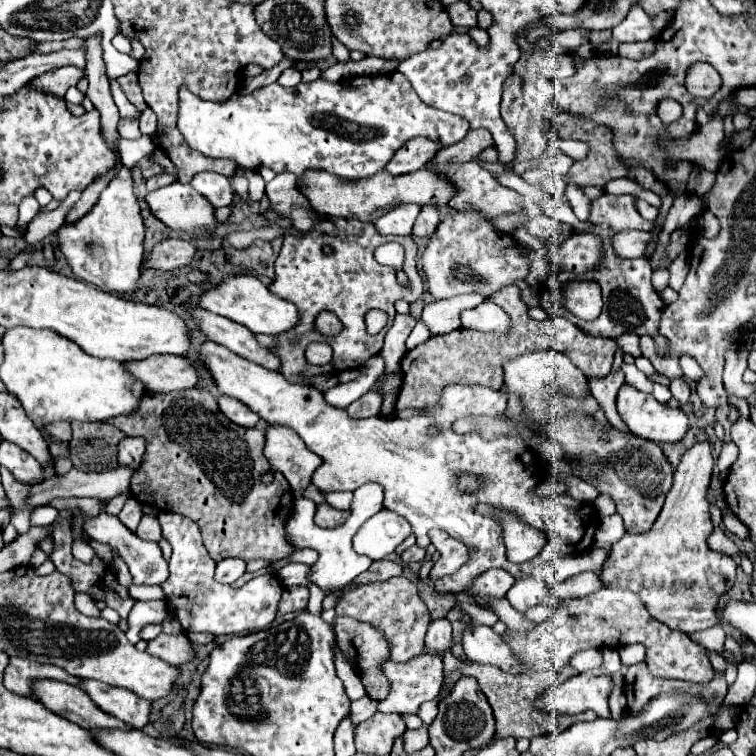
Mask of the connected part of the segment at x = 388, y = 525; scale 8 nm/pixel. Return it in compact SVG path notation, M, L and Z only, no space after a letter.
M381 509L355 533L353 549L373 561L385 559L407 535L411 535L409 523L397 513Z

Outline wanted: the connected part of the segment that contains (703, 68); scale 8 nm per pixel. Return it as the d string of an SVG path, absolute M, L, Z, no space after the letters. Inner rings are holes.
M695 63L689 73L687 73L687 91L693 97L701 97L701 99L711 99L719 87L721 87L721 77L719 73L707 65L707 63Z

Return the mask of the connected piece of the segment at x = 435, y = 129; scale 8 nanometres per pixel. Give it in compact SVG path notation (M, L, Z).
M399 71L341 79L337 83L317 79L313 83L299 83L297 87L271 83L247 95L233 95L225 103L203 101L191 91L179 93L179 131L193 149L209 157L233 157L241 169L259 169L265 165L275 173L291 171L297 177L303 177L307 169L323 169L343 181L359 181L385 169L395 151L413 137L427 137L447 147L461 141L467 129L469 125L461 117L425 105Z

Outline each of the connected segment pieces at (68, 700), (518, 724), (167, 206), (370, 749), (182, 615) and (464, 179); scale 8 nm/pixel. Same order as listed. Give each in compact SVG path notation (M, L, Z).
M37 681L37 689L33 689L41 703L53 713L89 729L133 729L131 725L119 721L117 717L109 717L103 713L85 691L73 685L65 685L59 681Z
M443 651L441 661L445 665L445 673L453 673L459 671L461 675L467 677L475 677L481 691L485 693L489 705L493 707L495 713L495 721L497 721L497 731L495 737L525 737L525 739L533 739L537 735L557 735L561 731L565 731L567 727L571 727L573 723L579 721L595 721L597 715L593 711L585 711L581 715L569 717L569 715L551 715L551 713L541 713L537 709L533 709L533 701L543 693L545 683L543 683L543 673L533 673L533 675L511 675L511 673L501 673L501 669L491 667L491 665L479 665L473 661L457 661L453 657L451 651Z
M177 181L147 193L145 201L151 213L173 231L203 235L215 227L213 205L191 185L181 185Z
M375 713L355 729L355 747L365 755L389 755L393 741L405 733L401 715Z
M159 513L161 533L171 543L173 555L169 559L169 579L165 581L163 593L169 613L179 621L185 633L209 631L215 635L231 635L243 631L261 631L271 627L277 617L283 585L277 575L263 575L249 581L241 589L217 583L213 579L215 561L209 557L197 523L179 513Z
M469 161L465 165L449 165L449 169L437 169L437 171L445 173L447 177L453 177L453 181L461 185L461 193L457 193L457 197L453 197L453 201L449 203L457 211L479 211L485 217L501 217L501 215L521 213L523 209L521 195L493 181L493 175L487 169L483 169L477 161Z

